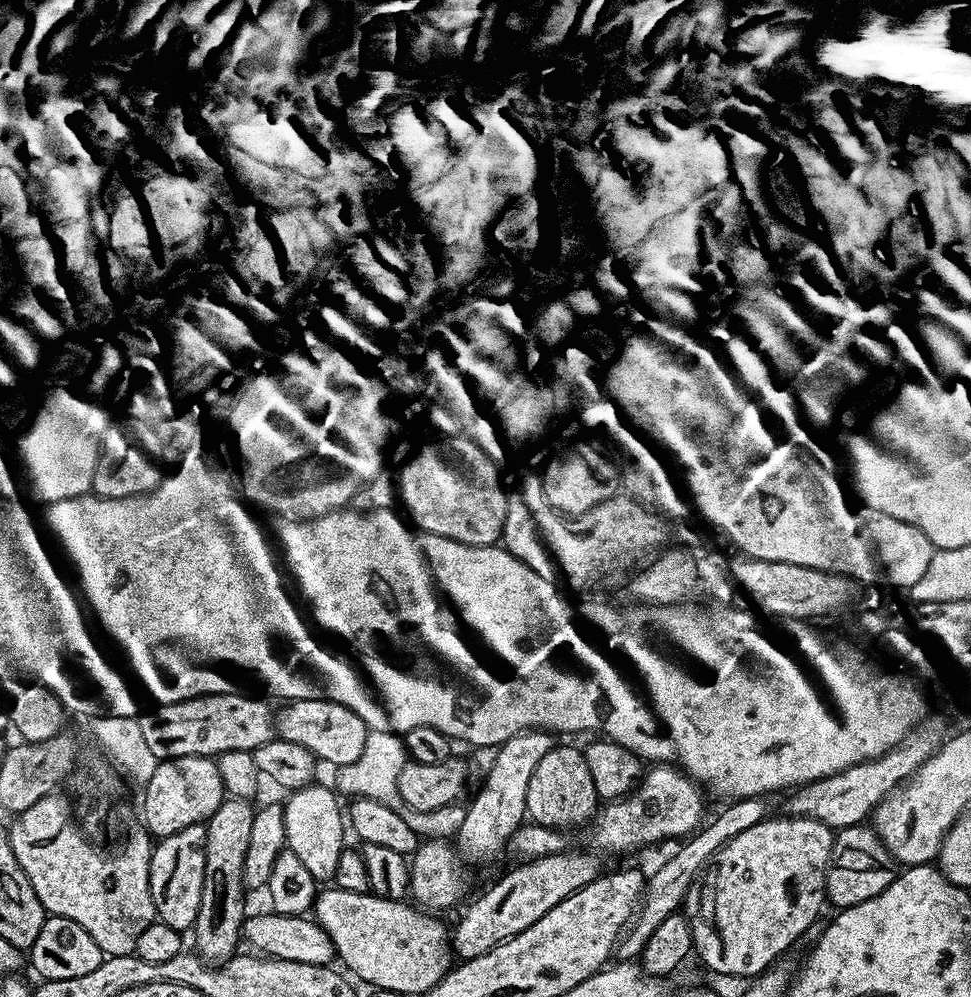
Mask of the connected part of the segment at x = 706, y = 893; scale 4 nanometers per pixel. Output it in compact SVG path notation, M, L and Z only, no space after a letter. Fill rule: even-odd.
M807 820L792 824L772 822L769 828L752 828L726 836L700 861L690 880L692 897L688 900L688 946L697 961L704 961L719 970L750 971L774 950L785 947L808 923L812 915L822 908L820 894L820 866L824 858L826 836L817 825Z

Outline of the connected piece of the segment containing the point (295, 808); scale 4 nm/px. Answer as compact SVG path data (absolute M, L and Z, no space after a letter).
M313 786L308 791L295 793L288 805L288 851L306 866L306 871L318 882L321 893L335 892L340 888L340 859L346 837L340 833L336 812L332 809L333 797L327 791L319 792Z

